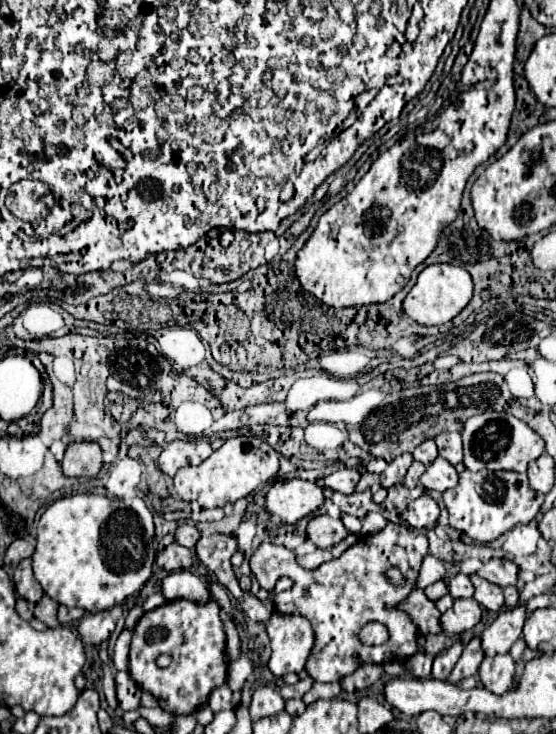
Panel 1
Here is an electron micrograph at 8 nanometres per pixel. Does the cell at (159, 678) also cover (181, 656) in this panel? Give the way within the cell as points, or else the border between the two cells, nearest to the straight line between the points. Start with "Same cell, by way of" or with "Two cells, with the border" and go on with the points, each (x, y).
Same cell, by way of (179, 676)

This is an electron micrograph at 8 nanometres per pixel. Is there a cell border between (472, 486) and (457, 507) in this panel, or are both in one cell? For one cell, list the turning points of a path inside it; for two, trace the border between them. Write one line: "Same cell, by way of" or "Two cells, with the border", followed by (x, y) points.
Same cell, by way of (463, 496)

